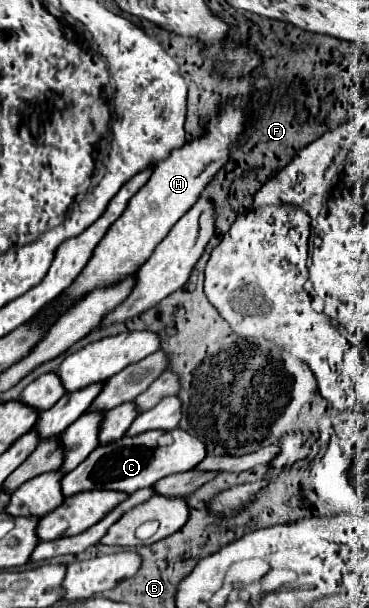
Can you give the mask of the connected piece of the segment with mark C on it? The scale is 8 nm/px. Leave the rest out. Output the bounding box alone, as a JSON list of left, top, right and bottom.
[63,428,205,496]

